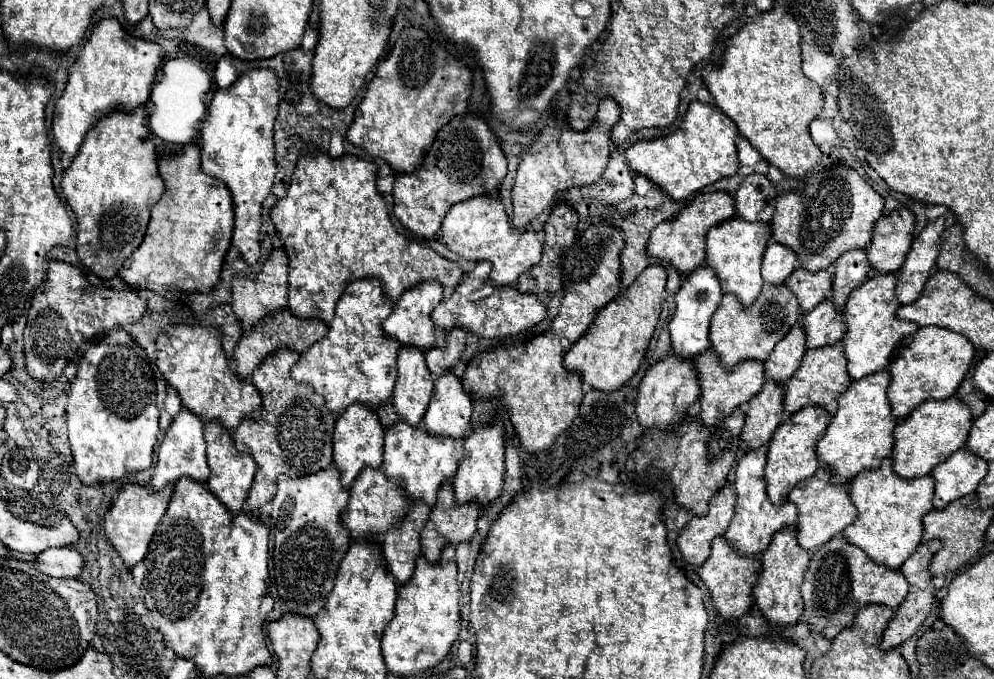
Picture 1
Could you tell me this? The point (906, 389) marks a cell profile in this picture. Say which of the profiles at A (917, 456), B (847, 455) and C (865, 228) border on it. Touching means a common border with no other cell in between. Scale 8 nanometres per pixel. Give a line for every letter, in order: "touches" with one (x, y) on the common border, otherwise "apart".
A: touches (926, 400)
B: touches (887, 395)
C: apart

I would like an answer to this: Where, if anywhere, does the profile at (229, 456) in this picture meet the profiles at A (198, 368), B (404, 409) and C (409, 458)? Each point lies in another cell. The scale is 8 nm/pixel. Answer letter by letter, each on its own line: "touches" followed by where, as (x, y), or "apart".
A: touches (220, 423)
B: apart
C: apart

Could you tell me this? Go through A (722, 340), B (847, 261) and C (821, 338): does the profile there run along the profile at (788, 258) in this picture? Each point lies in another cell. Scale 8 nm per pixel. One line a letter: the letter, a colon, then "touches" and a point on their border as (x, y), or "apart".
A: touches (774, 284)
B: apart
C: apart

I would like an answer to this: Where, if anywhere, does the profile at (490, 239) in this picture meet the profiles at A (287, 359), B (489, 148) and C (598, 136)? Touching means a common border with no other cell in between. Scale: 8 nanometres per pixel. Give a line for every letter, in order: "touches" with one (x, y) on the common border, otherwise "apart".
A: apart
B: touches (454, 204)
C: touches (514, 226)

